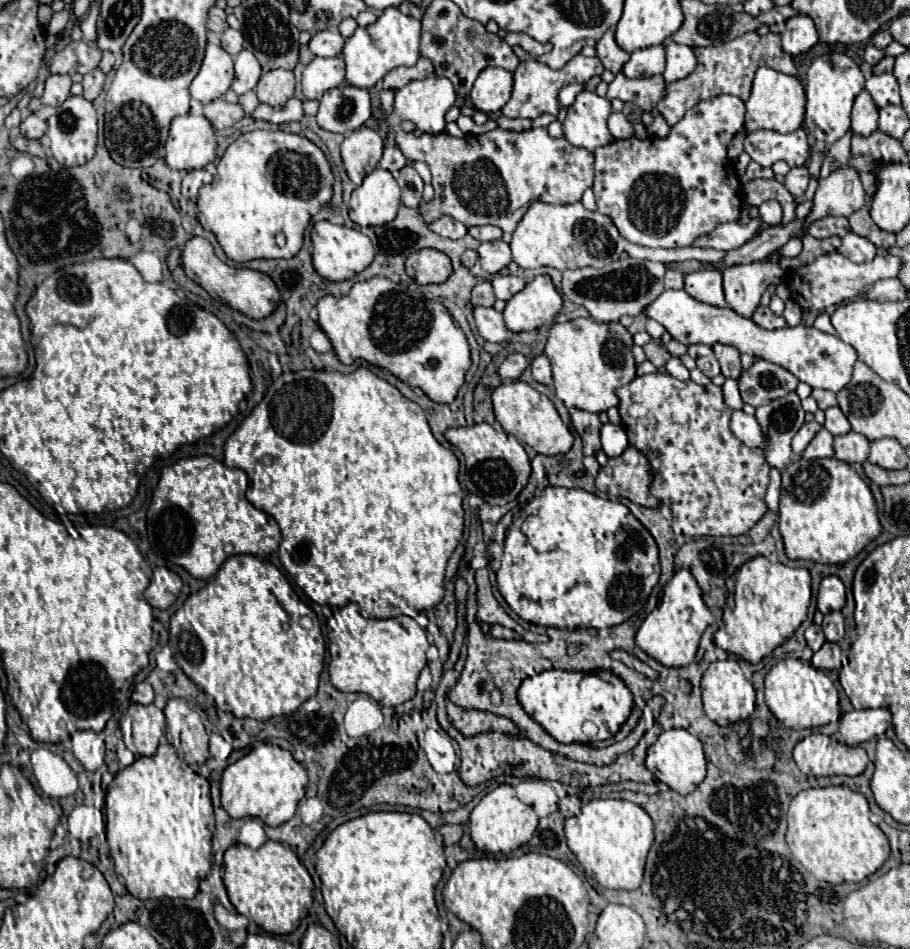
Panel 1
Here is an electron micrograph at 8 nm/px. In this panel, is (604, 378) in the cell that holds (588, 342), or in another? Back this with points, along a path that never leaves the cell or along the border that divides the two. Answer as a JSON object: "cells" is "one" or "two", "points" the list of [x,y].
{"cells":"one","points":[[589,375]]}

